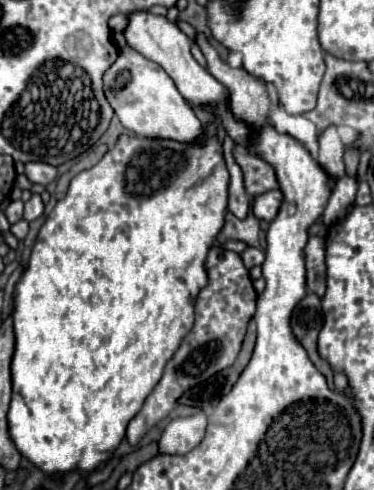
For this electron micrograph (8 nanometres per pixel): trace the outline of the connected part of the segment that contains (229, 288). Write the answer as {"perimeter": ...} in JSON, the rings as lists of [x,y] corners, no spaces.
{"perimeter":[[[214,244],[206,256],[206,274],[208,274],[208,284],[200,290],[196,296],[196,322],[192,330],[184,336],[180,348],[174,352],[172,360],[166,364],[164,374],[152,394],[146,398],[142,410],[136,414],[136,418],[128,424],[128,442],[136,444],[158,420],[166,418],[170,410],[178,404],[178,398],[182,394],[202,382],[206,378],[218,374],[220,370],[228,368],[234,364],[238,350],[242,346],[246,326],[250,318],[254,316],[256,310],[256,292],[252,288],[252,280],[248,270],[244,268],[240,256],[236,252],[224,250],[218,244]]]}

